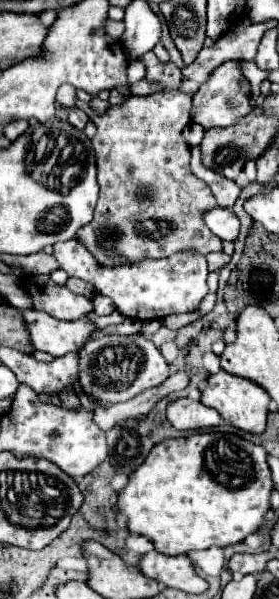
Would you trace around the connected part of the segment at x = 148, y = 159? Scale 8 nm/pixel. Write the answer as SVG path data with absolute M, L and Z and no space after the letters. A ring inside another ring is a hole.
M147 52L141 58L147 64L147 76L145 80L157 82L167 86L169 90L165 94L151 94L151 96L131 96L123 106L109 106L103 114L97 114L87 102L77 100L77 106L87 112L91 122L97 126L97 134L93 136L93 148L97 152L97 180L101 186L99 202L95 208L95 216L91 224L83 226L79 230L77 240L83 242L83 246L95 256L95 260L103 266L111 264L135 264L141 260L159 260L169 258L175 252L183 250L195 250L199 254L209 252L221 252L223 244L217 236L211 234L211 230L203 222L203 212L217 206L215 198L211 196L211 190L203 180L199 180L191 168L189 168L189 144L183 140L181 132L191 124L191 96L179 92L181 84L181 70L173 64L161 64L153 52ZM145 220L153 222L167 222L167 224L143 224Z

